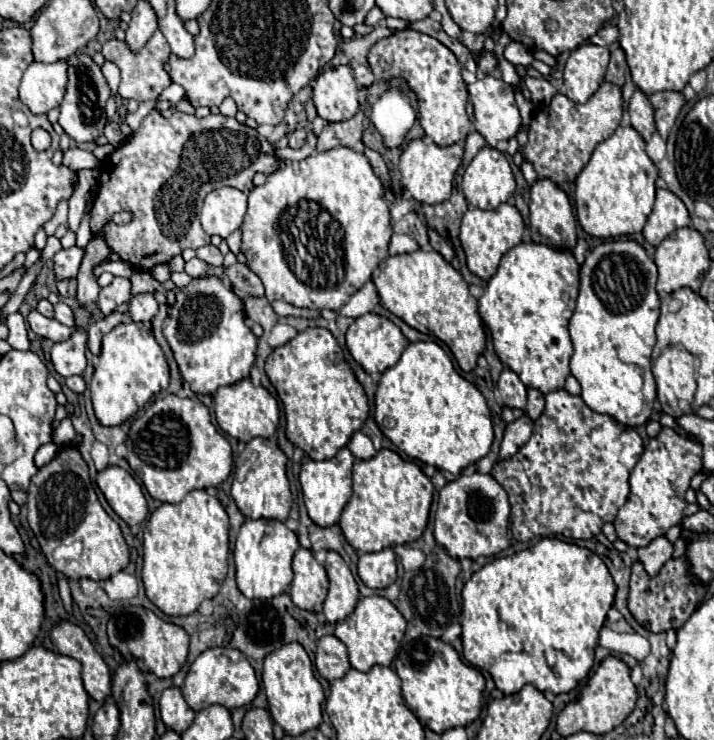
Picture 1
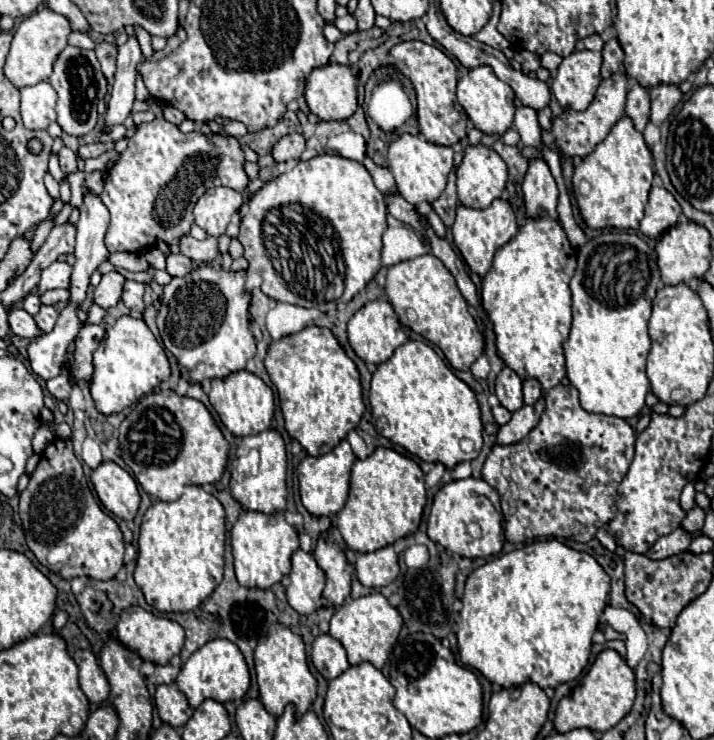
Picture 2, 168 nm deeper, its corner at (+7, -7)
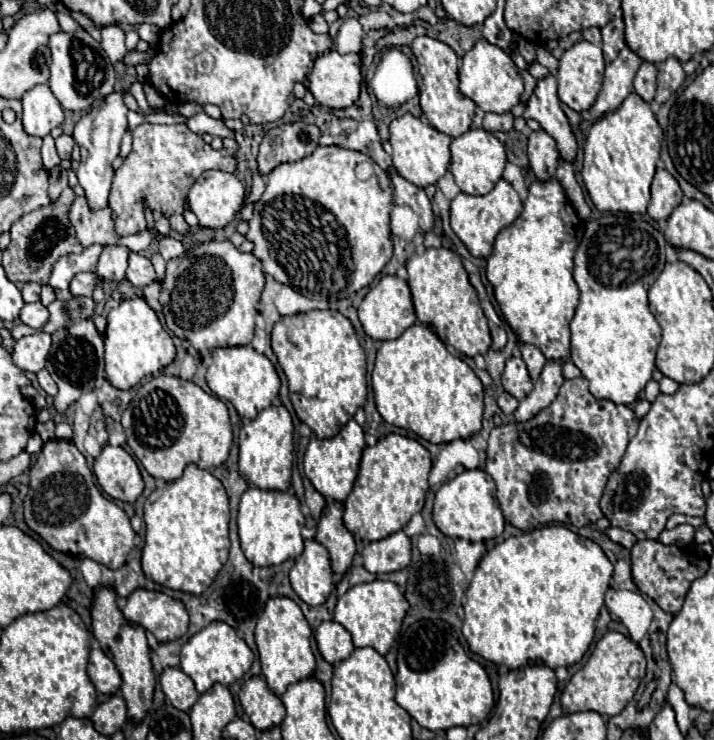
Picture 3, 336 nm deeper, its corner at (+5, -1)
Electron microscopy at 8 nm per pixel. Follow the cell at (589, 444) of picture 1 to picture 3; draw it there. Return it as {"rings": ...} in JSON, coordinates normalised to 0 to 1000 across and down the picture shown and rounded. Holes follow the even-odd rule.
{"rings":[[[812,508],[793,514],[779,541],[748,565],[692,578],[683,592],[681,638],[695,651],[695,673],[706,700],[728,716],[748,716],[770,705],[815,714],[843,700],[838,678],[852,641],[868,627],[894,573],[896,568],[882,549],[832,538],[824,516]]]}

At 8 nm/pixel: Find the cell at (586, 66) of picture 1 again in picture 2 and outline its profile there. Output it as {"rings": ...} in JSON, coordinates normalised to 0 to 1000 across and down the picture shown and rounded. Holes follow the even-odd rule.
{"rings":[[[812,68],[787,81],[782,97],[770,114],[773,127],[787,146],[821,149],[840,114],[843,73]]]}

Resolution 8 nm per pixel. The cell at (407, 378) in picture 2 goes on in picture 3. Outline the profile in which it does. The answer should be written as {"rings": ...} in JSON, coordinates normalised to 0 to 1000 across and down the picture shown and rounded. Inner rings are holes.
{"rings":[[[583,435],[560,457],[535,462],[521,500],[521,524],[527,551],[543,573],[577,581],[599,597],[658,592],[675,578],[675,516],[647,484],[625,470],[602,438]]]}

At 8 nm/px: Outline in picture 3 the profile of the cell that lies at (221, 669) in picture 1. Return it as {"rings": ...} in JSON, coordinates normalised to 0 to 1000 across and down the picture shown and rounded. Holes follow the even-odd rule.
{"rings":[[[294,841],[289,849],[275,854],[252,878],[252,903],[272,919],[275,932],[280,938],[303,922],[314,927],[331,922],[347,908],[353,892],[356,892],[356,884],[347,876],[347,870],[317,841]]]}

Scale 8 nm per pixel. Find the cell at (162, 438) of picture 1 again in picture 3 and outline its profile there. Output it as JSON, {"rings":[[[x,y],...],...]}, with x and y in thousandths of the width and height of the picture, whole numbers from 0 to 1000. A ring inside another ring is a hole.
{"rings":[[[224,505],[207,516],[202,516],[188,538],[182,541],[179,551],[171,559],[171,576],[176,584],[176,597],[185,605],[188,616],[196,622],[196,627],[213,641],[218,649],[227,646],[232,651],[241,651],[255,643],[255,635],[263,627],[277,627],[280,632],[297,632],[317,624],[325,603],[325,573],[319,562],[319,551],[311,541],[303,535],[286,530],[277,519],[266,514],[255,514],[249,508],[232,508]]]}

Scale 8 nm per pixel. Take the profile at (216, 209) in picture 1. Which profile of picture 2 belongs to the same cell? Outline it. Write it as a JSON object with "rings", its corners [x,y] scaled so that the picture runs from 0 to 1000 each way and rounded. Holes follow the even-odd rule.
{"rings":[[[294,254],[294,259],[283,262],[272,278],[275,303],[291,319],[311,319],[325,292],[336,284],[339,265],[325,254]]]}

